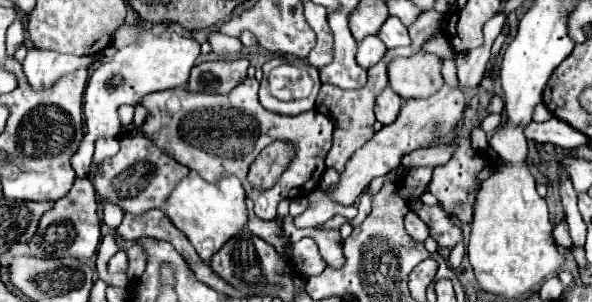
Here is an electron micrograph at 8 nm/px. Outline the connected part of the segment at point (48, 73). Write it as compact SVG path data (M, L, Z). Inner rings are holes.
M29 47L27 57L23 59L23 71L31 87L41 89L41 87L51 87L53 81L57 81L61 75L67 75L81 65L91 65L93 61L97 59L95 57L69 57L55 51Z

